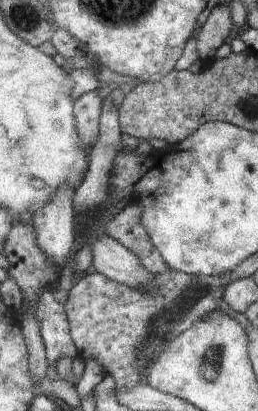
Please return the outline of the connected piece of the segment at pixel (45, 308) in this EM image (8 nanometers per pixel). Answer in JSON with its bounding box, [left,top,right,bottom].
[36,289,79,382]

